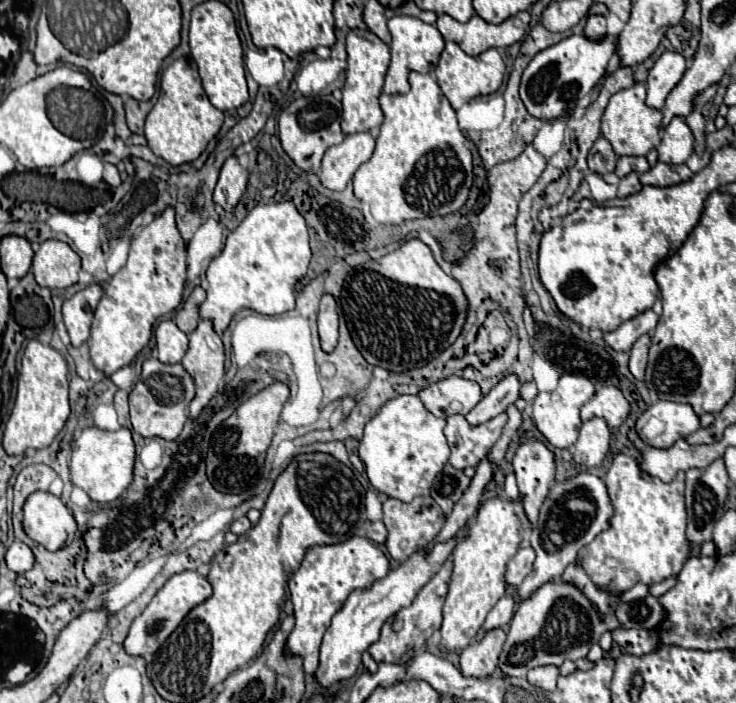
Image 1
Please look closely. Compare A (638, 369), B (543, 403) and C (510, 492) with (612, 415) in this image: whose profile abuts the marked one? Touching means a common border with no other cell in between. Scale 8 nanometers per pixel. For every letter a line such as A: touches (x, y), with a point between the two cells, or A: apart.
A: apart
B: touches (584, 404)
C: apart

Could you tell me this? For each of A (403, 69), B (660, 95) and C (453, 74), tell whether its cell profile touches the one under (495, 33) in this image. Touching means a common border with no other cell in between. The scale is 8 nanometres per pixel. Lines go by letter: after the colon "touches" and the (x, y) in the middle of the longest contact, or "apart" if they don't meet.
A: touches (439, 32)
B: apart
C: touches (471, 54)

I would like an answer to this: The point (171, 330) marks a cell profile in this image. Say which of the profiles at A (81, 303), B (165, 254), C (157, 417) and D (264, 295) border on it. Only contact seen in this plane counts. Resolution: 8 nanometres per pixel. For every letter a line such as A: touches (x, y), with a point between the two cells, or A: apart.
A: apart
B: touches (155, 325)
C: touches (165, 362)
D: apart

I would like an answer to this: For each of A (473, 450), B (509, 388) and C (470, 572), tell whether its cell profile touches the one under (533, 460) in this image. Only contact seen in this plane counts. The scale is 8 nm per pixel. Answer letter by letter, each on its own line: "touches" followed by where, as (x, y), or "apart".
A: apart
B: apart
C: touches (524, 512)

